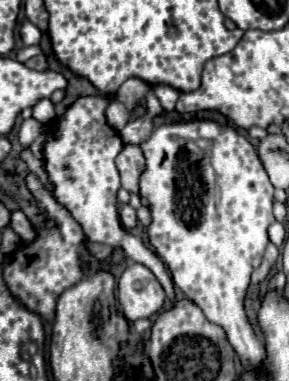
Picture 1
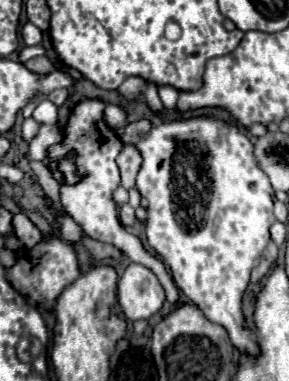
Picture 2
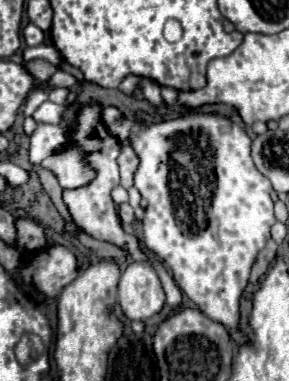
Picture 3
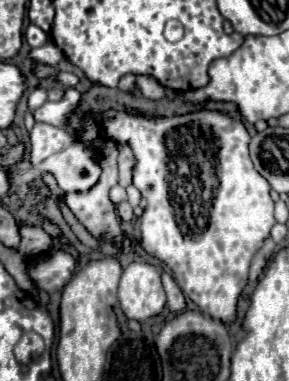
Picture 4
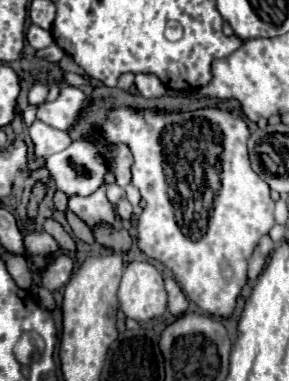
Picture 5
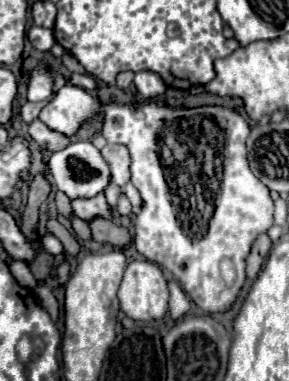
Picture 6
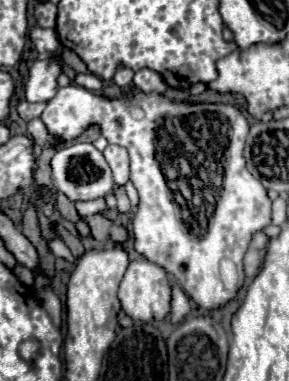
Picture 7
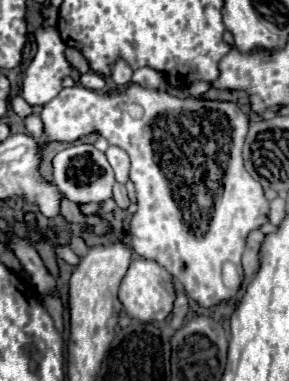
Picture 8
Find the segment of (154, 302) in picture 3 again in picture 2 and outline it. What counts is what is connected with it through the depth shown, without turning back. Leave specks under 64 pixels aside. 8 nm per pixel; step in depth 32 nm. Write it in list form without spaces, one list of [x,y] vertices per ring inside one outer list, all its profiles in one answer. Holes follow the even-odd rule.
[[[132,262],[120,276],[118,302],[128,320],[148,320],[164,300],[164,288],[150,268]]]

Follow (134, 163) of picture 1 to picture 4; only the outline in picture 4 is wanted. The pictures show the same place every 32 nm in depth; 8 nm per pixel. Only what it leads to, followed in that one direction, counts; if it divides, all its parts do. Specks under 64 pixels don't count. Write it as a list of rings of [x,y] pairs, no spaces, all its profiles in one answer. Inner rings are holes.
[[[118,144],[118,184],[130,186],[132,184],[132,168],[134,168],[134,154],[128,144]]]

